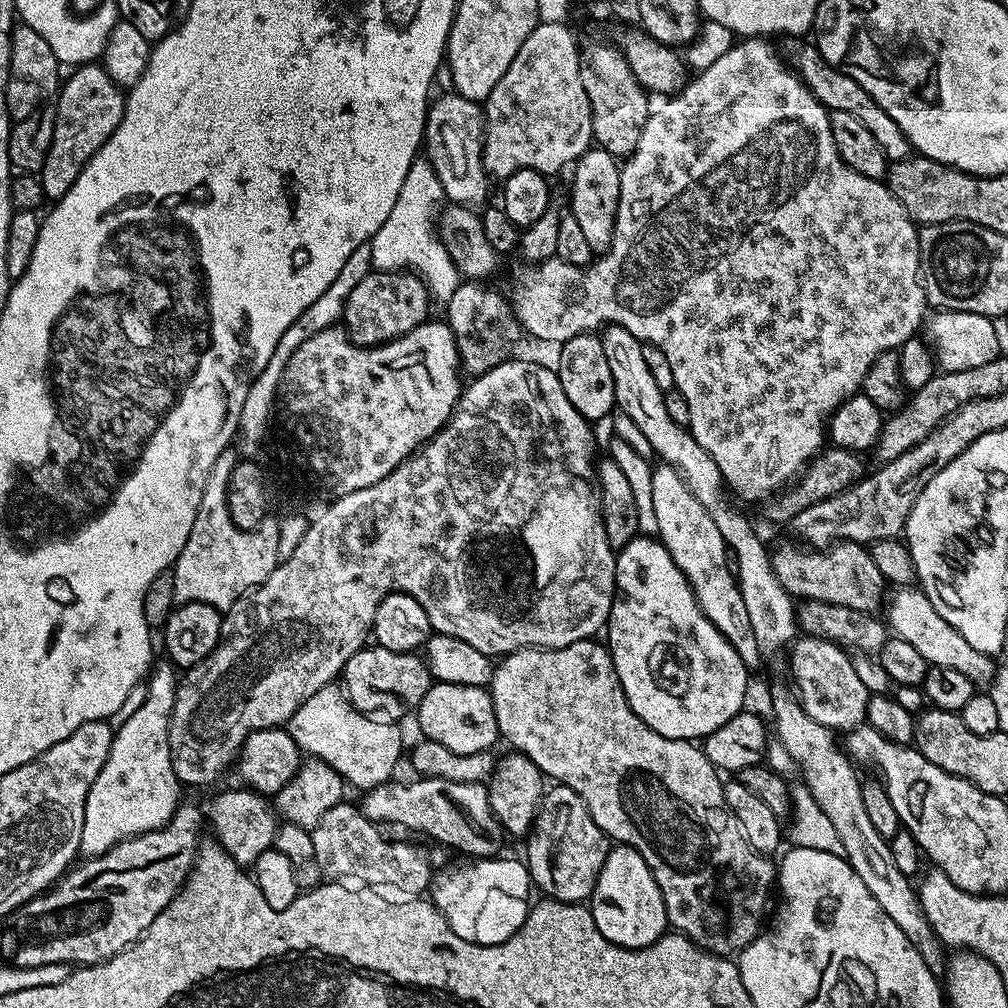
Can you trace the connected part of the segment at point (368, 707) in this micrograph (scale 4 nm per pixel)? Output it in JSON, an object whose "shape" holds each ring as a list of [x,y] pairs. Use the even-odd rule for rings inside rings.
{"shape":[[[377,644],[356,651],[340,676],[342,688],[355,709],[367,714],[381,714],[392,720],[400,719],[408,704],[419,704],[434,682],[427,661],[419,653],[386,650]]]}

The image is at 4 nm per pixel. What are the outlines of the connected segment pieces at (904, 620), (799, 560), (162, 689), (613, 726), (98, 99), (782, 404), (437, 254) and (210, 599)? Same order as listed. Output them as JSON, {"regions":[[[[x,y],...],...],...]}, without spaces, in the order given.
{"regions":[[[[900,586],[893,592],[896,593],[893,596],[891,593],[886,604],[886,624],[895,639],[910,642],[910,646],[914,646],[914,650],[918,650],[918,654],[922,654],[922,658],[926,658],[928,665],[933,668],[949,667],[964,674],[976,686],[984,686],[991,681],[998,669],[997,661],[982,654],[982,650],[974,650],[974,646],[970,646],[970,642],[966,642],[966,638],[962,638],[962,634],[958,634],[958,630],[954,630],[954,626],[950,626],[950,622],[946,622],[938,610],[934,610],[930,598],[926,598],[919,587]]],[[[836,542],[823,550],[813,550],[796,544],[780,544],[770,552],[774,574],[778,574],[778,582],[782,582],[792,597],[801,601],[818,600],[834,606],[850,606],[850,610],[873,614],[881,611],[886,600],[886,581],[878,566],[874,566],[872,553],[865,545]]],[[[157,663],[147,677],[146,698],[142,706],[126,719],[120,729],[114,732],[110,754],[106,758],[106,766],[98,770],[98,778],[94,778],[94,786],[90,786],[87,795],[86,811],[83,814],[82,837],[79,839],[79,853],[85,859],[101,856],[112,849],[118,842],[128,840],[132,836],[152,832],[168,824],[170,818],[179,808],[182,797],[180,779],[174,774],[174,762],[170,758],[170,718],[176,701],[178,672],[171,663]]],[[[599,639],[579,640],[570,646],[561,648],[520,648],[517,652],[510,652],[495,665],[490,691],[494,702],[494,718],[498,722],[498,730],[501,737],[509,740],[511,747],[520,752],[534,766],[538,766],[541,772],[549,781],[565,784],[567,788],[572,788],[586,802],[590,810],[590,818],[598,822],[598,826],[603,832],[614,834],[615,839],[621,844],[628,844],[642,858],[646,858],[646,866],[654,874],[654,882],[658,882],[658,890],[662,890],[662,898],[666,906],[669,925],[681,936],[687,936],[694,941],[697,946],[706,952],[717,956],[731,957],[738,954],[749,942],[753,933],[748,932],[748,904],[760,904],[768,896],[768,891],[773,891],[778,880],[778,868],[769,857],[763,856],[761,852],[756,852],[746,842],[746,838],[740,829],[738,818],[730,806],[726,806],[724,790],[725,781],[721,773],[712,765],[710,758],[706,758],[703,747],[699,743],[690,740],[675,740],[674,738],[662,738],[658,730],[650,730],[634,710],[630,710],[630,702],[626,702],[626,694],[622,690],[622,682],[618,682],[618,674],[614,670],[612,655],[608,653],[607,647],[603,643],[599,644]]],[[[99,63],[82,64],[75,69],[72,77],[61,83],[54,100],[56,121],[54,142],[46,154],[46,162],[38,173],[42,190],[49,201],[55,202],[74,186],[78,174],[90,162],[90,158],[108,141],[110,134],[118,130],[124,117],[125,89],[113,82],[110,74]]],[[[744,38],[733,43],[732,48],[726,50],[726,54],[722,54],[722,58],[718,58],[718,62],[706,66],[706,70],[696,72],[693,75],[693,80],[691,77],[679,92],[671,98],[665,99],[668,101],[657,112],[656,109],[649,111],[646,126],[642,126],[642,138],[638,138],[638,146],[634,149],[632,155],[623,161],[620,170],[618,214],[614,222],[614,238],[610,242],[610,250],[597,255],[591,264],[584,267],[559,258],[541,260],[535,266],[529,267],[532,268],[529,272],[521,274],[516,289],[510,292],[510,303],[512,309],[516,311],[516,316],[520,319],[521,329],[527,335],[529,332],[536,340],[545,340],[548,344],[559,346],[583,332],[592,332],[593,330],[603,329],[609,324],[617,324],[626,330],[630,330],[630,334],[634,334],[634,338],[638,338],[644,344],[652,344],[658,350],[662,350],[662,354],[666,354],[666,359],[670,361],[670,370],[674,374],[674,382],[676,383],[675,391],[680,392],[682,398],[686,398],[686,406],[690,406],[688,431],[698,442],[698,446],[702,446],[702,450],[706,450],[706,454],[710,454],[710,458],[714,458],[725,485],[737,497],[740,495],[744,500],[757,500],[757,502],[763,501],[765,498],[779,492],[789,482],[795,481],[806,465],[825,447],[828,421],[836,413],[838,406],[842,406],[842,402],[846,402],[851,396],[857,395],[863,389],[866,370],[870,370],[874,358],[878,358],[878,354],[883,352],[899,350],[908,339],[921,331],[926,320],[926,313],[924,314],[926,297],[921,276],[920,234],[917,225],[902,206],[902,202],[898,202],[898,198],[894,198],[894,194],[889,190],[887,183],[874,178],[866,178],[866,174],[858,174],[858,170],[846,166],[846,162],[840,157],[840,151],[834,142],[834,134],[830,130],[828,109],[818,102],[818,98],[814,98],[814,94],[810,94],[810,90],[800,81],[800,77],[782,59],[781,53],[779,51],[776,53],[768,43],[769,41],[764,38]]],[[[417,158],[413,160],[410,170],[406,170],[406,182],[402,182],[402,190],[390,206],[386,222],[378,226],[370,241],[373,252],[372,266],[375,271],[414,272],[428,287],[431,299],[440,302],[449,300],[454,290],[458,290],[462,283],[456,263],[450,258],[438,231],[438,217],[445,204],[442,182],[438,180],[431,161],[427,158]]],[[[231,447],[224,448],[210,474],[202,484],[202,502],[198,502],[198,514],[194,514],[194,526],[190,526],[190,538],[182,546],[176,563],[170,571],[174,578],[174,594],[177,605],[188,603],[205,603],[219,610],[228,607],[258,587],[280,563],[278,558],[278,530],[280,520],[269,518],[254,530],[247,532],[234,526],[230,510],[226,506],[226,494],[230,474],[234,470],[238,456]]]]}

